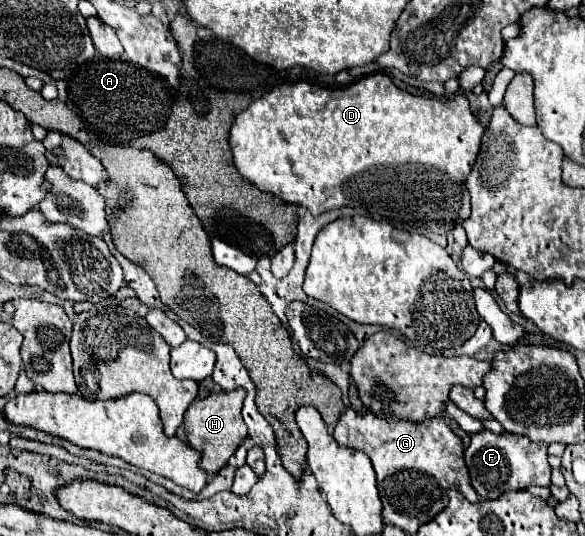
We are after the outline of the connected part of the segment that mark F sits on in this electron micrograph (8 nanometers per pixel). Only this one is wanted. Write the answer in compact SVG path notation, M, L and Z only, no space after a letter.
M481 431L471 435L471 445L465 449L465 463L471 475L471 485L481 499L497 499L505 491L519 491L529 485L551 483L551 467L547 463L547 443L529 441L525 435Z

